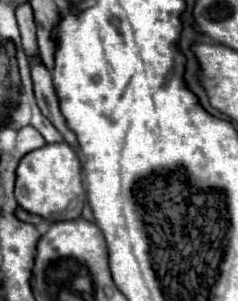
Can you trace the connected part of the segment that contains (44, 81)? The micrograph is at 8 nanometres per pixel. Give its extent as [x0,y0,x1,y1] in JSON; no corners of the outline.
[30,56,78,146]

